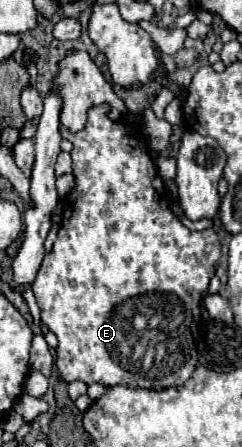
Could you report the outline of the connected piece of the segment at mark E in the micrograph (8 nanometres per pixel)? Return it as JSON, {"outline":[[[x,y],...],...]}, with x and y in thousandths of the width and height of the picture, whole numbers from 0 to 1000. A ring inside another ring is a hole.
{"outline":[[[417,235],[417,239],[384,239],[368,248],[368,266],[343,293],[326,298],[285,298],[277,289],[252,289],[252,302],[269,311],[285,311],[302,320],[302,391],[310,391],[310,418],[302,427],[269,441],[260,450],[260,494],[252,494],[252,512],[244,512],[244,530],[219,548],[219,562],[202,570],[186,570],[153,620],[136,629],[136,655],[153,664],[161,691],[169,691],[169,718],[202,732],[202,740],[219,740],[244,758],[244,776],[236,776],[236,826],[244,839],[293,857],[293,852],[343,852],[343,857],[417,857],[434,866],[450,861],[525,861],[525,866],[591,866],[591,870],[682,870],[682,866],[715,866],[715,861],[756,861],[789,834],[806,830],[814,817],[814,776],[806,776],[806,754],[798,754],[798,732],[822,723],[831,714],[831,691],[822,678],[839,669],[839,655],[855,655],[864,642],[864,624],[888,611],[888,593],[897,579],[913,575],[913,544],[897,521],[864,508],[847,517],[781,517],[764,503],[748,503],[748,494],[715,481],[715,472],[698,468],[698,454],[682,445],[682,414],[674,400],[657,396],[632,356],[616,351],[607,338],[607,311],[591,302],[517,302],[517,280],[492,271],[459,271],[442,262],[450,239]]]}

